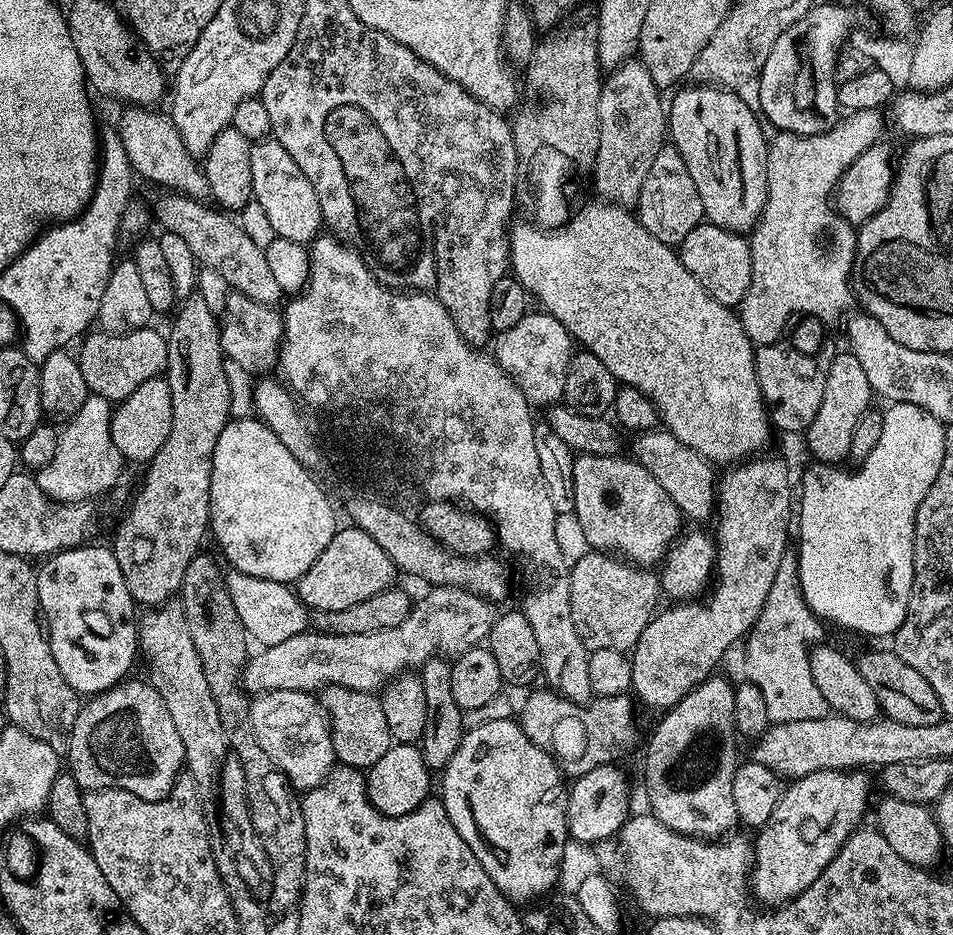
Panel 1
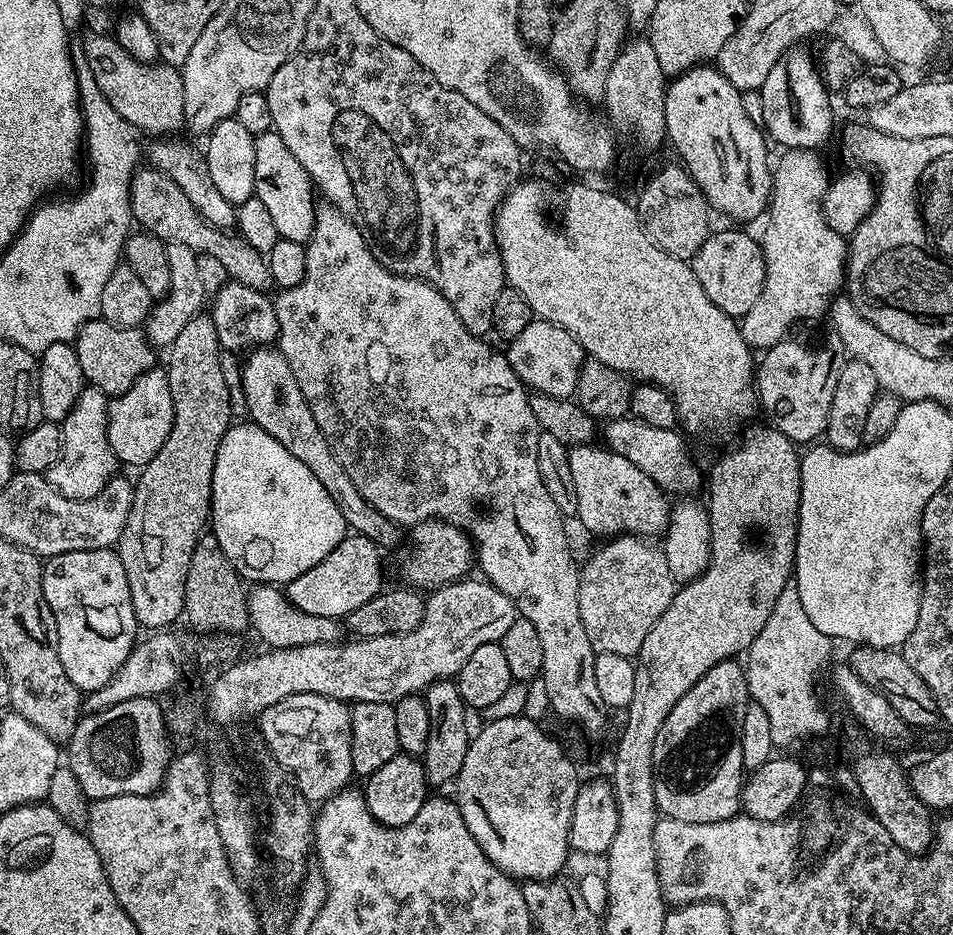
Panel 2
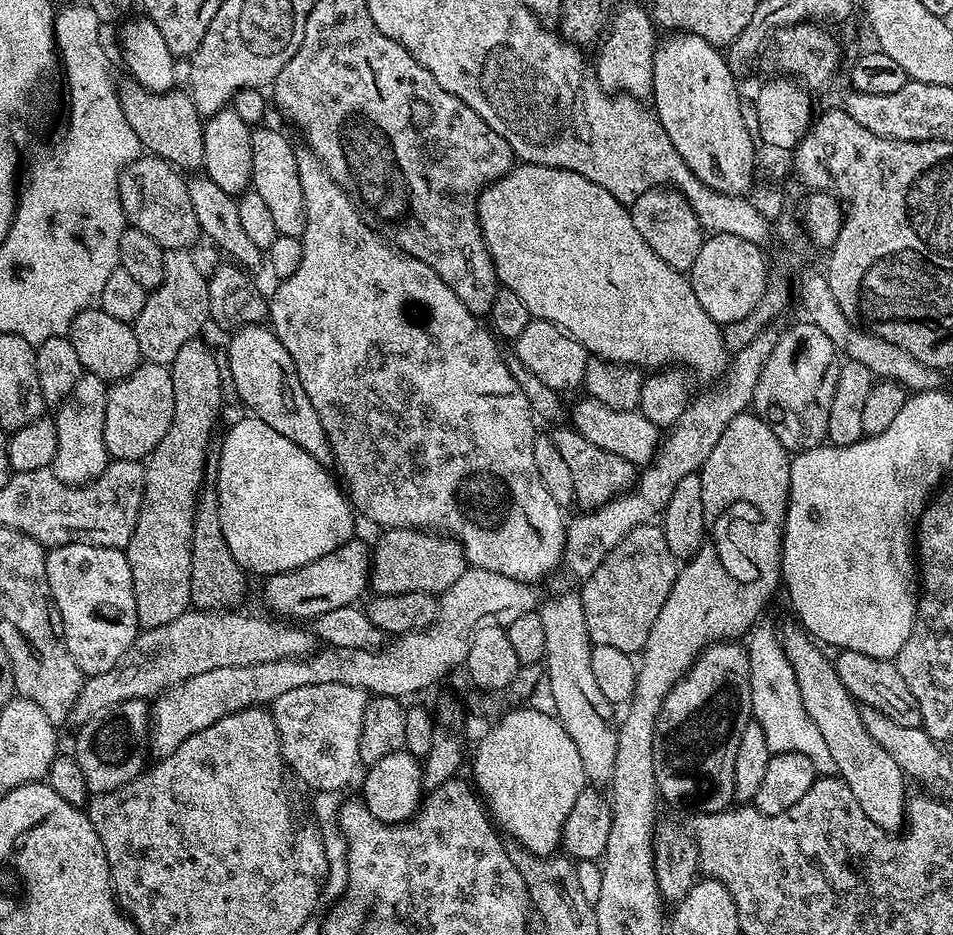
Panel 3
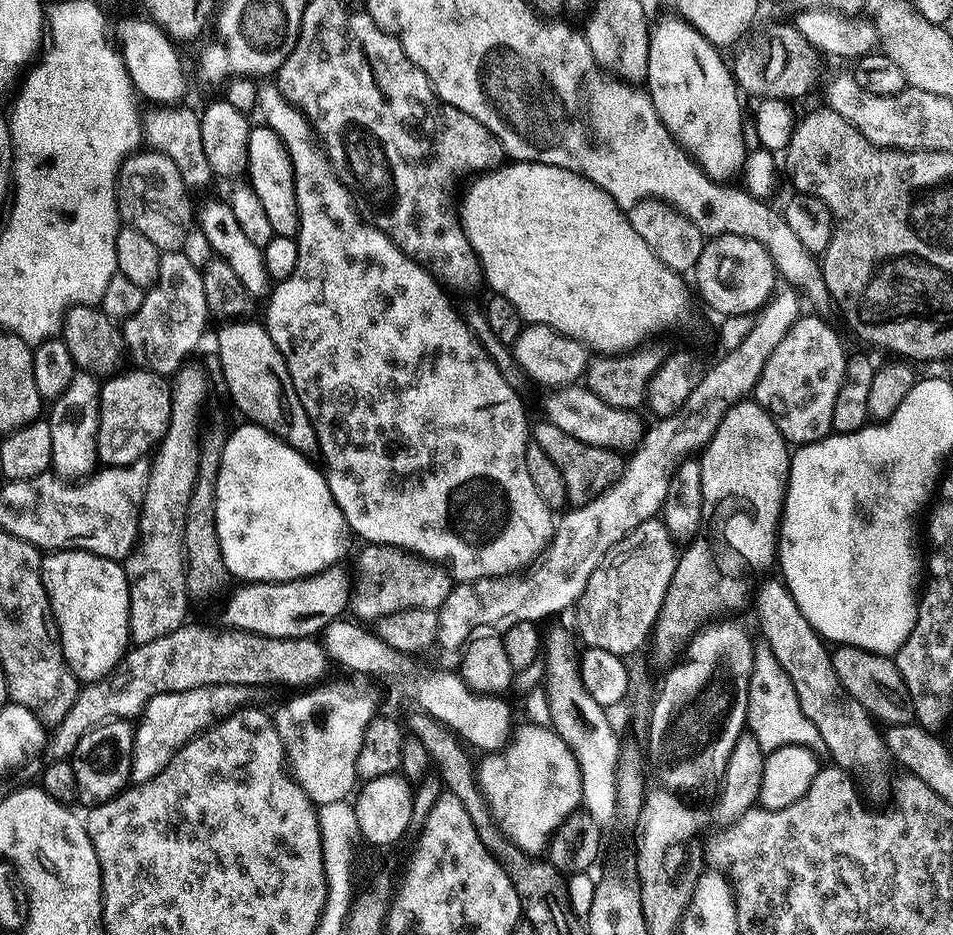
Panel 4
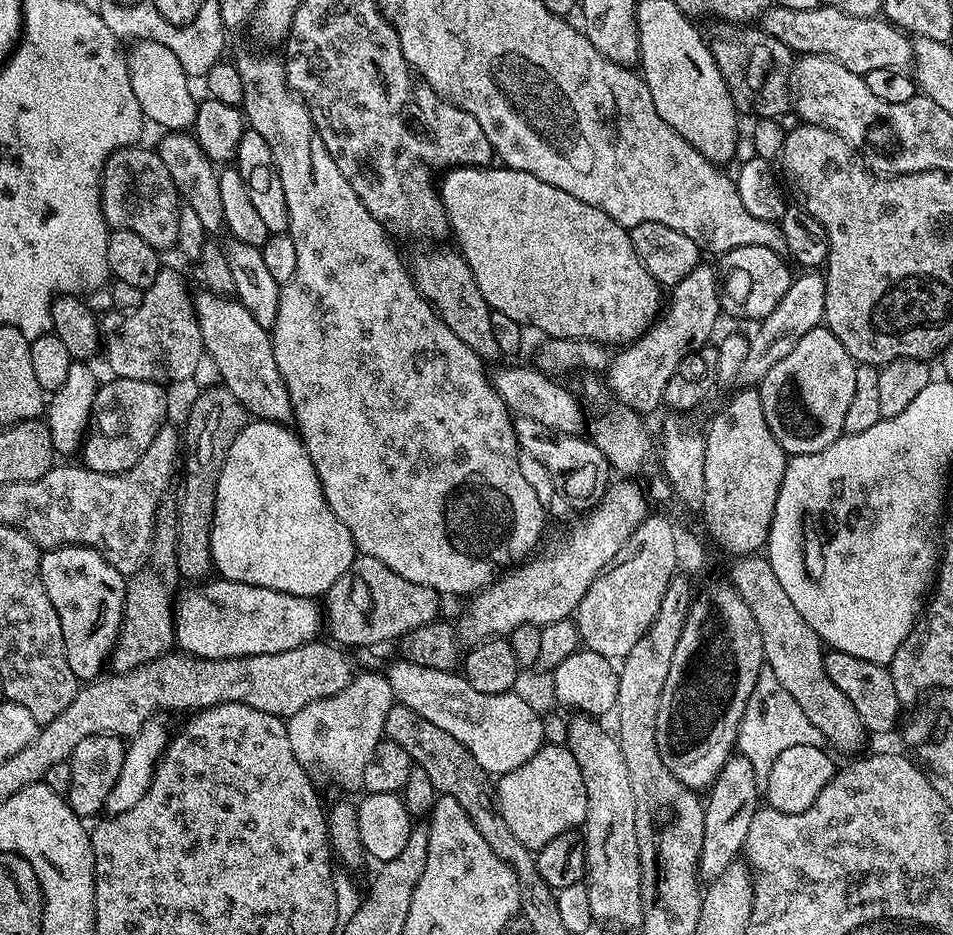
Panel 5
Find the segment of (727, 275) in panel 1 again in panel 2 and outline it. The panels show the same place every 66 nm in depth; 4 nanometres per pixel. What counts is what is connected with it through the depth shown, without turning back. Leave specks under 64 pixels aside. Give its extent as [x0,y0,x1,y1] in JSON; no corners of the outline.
[690,228,764,318]

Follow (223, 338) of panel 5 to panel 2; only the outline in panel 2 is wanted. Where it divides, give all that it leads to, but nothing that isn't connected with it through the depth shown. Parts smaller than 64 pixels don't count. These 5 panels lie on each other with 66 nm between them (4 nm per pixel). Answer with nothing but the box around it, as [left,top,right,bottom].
[241,346,401,550]

